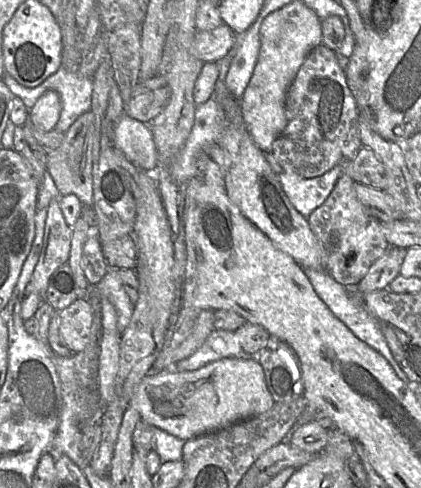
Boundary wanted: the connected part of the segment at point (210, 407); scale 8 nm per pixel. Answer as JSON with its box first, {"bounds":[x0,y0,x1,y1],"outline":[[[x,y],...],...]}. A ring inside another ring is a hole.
{"bounds":[128,358,274,441],"outline":[[[224,358],[192,371],[162,371],[145,375],[133,389],[128,406],[140,414],[141,420],[183,441],[218,431],[239,421],[270,410],[274,400],[267,388],[264,371],[257,360]]]}

